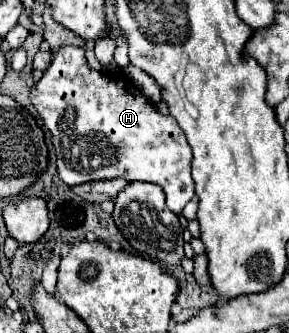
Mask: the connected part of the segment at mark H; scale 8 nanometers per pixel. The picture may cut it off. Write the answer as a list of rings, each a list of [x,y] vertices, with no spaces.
[[[60,46],[56,52],[52,52],[52,64],[44,70],[44,76],[32,86],[28,98],[40,114],[44,128],[50,132],[50,140],[56,150],[58,176],[64,184],[76,186],[92,180],[110,178],[124,178],[126,182],[152,182],[166,192],[166,204],[176,214],[180,214],[186,202],[194,196],[194,180],[190,176],[192,148],[176,118],[160,114],[152,104],[148,104],[142,94],[134,96],[134,84],[130,84],[126,78],[116,78],[90,68],[84,56],[84,48]]]

